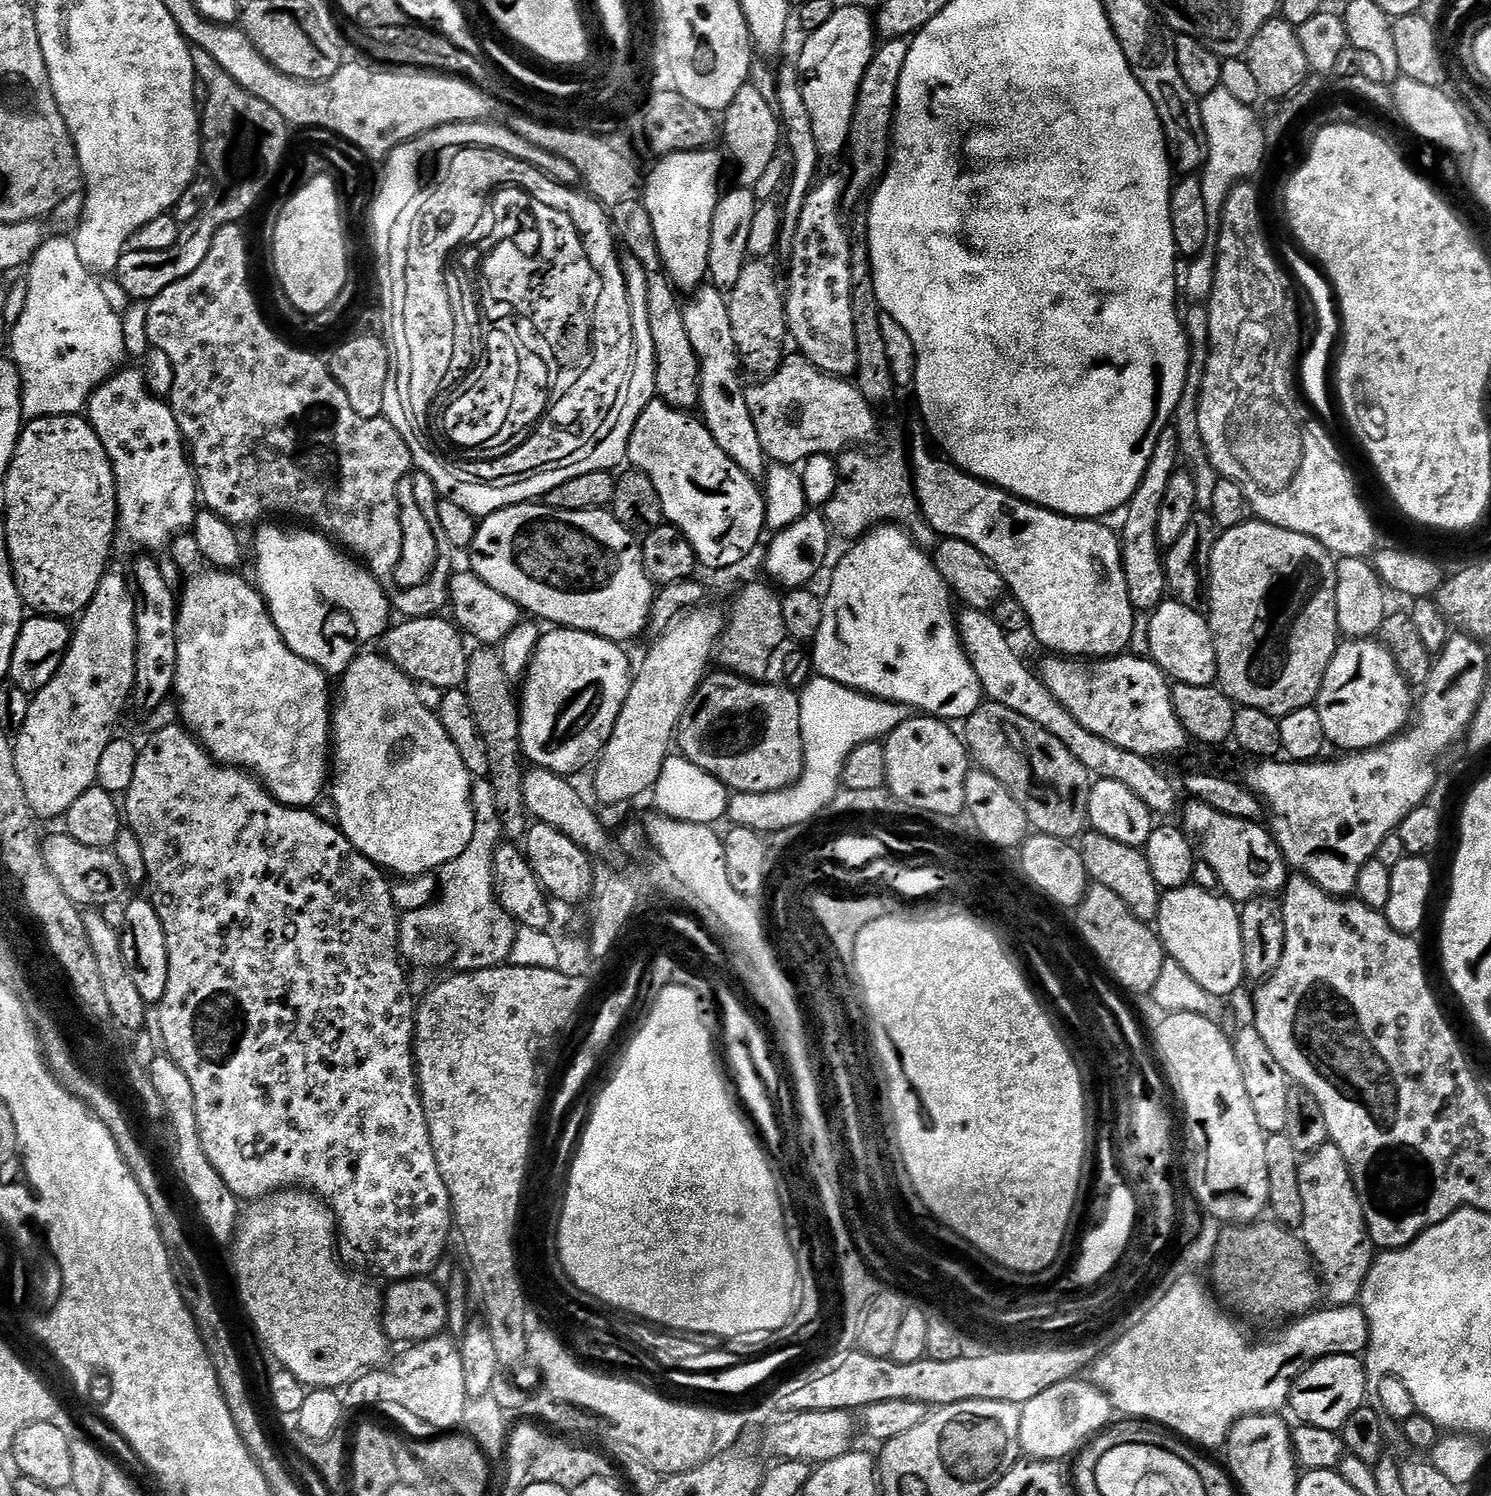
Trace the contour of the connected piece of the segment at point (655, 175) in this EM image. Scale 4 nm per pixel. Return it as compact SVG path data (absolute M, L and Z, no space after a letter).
M701 150L698 152L670 152L667 153L652 168L652 173L647 173L646 179L642 184L642 195L644 198L644 205L650 214L650 222L654 222L654 238L658 242L658 254L660 255L660 267L662 271L667 274L668 279L672 281L673 285L681 293L691 293L693 290L701 287L705 283L708 274L708 259L710 258L710 226L714 222L714 210L716 209L716 202L722 195L722 187L720 188L720 156L716 150Z

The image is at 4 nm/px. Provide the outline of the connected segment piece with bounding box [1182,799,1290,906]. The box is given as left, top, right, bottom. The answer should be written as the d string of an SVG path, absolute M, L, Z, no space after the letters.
M1189 799L1187 803L1182 827L1194 841L1199 859L1205 860L1214 870L1214 875L1220 883L1219 891L1223 895L1233 904L1242 906L1256 896L1283 893L1290 869L1279 846L1276 845L1276 839L1263 823L1230 818L1230 814L1210 810L1210 806L1200 800Z

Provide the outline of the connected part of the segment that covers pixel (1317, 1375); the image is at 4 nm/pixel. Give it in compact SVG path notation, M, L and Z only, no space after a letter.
M1327 1356L1316 1360L1292 1384L1290 1412L1301 1425L1339 1433L1354 1410L1365 1407L1370 1396L1370 1377L1360 1356Z

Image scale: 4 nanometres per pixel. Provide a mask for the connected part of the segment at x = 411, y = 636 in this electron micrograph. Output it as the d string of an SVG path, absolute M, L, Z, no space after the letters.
M440 614L418 616L401 619L401 624L393 623L382 637L382 652L417 685L429 684L439 690L459 689L467 676L470 648L464 645L466 637L455 623L442 617Z

